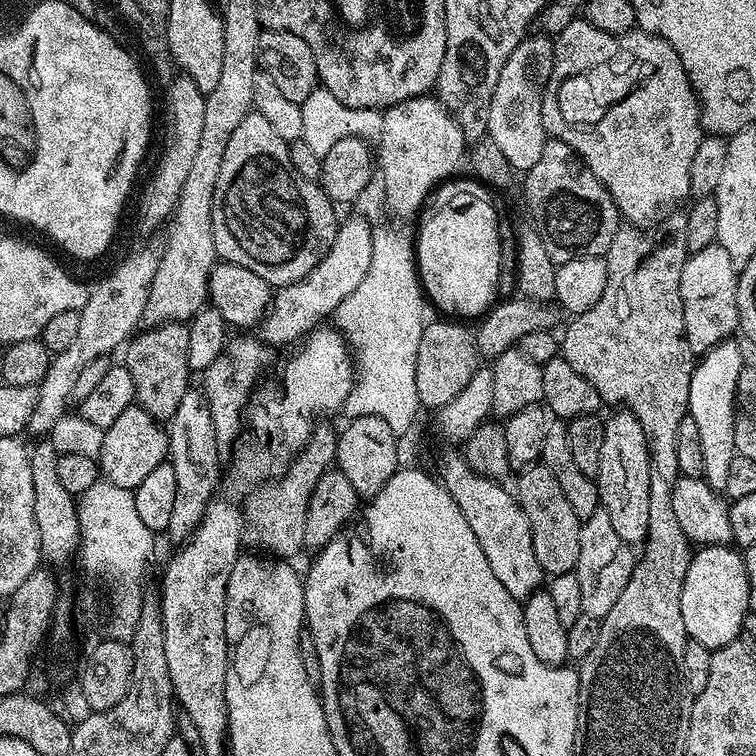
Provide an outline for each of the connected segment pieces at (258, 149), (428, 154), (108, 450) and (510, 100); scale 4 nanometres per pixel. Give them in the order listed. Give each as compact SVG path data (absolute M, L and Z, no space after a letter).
M255 110L248 112L246 118L242 118L242 122L235 128L234 134L230 134L230 142L226 145L226 154L222 157L222 170L218 170L218 183L214 186L214 202L212 203L212 233L214 234L217 257L230 264L246 266L246 270L254 270L254 274L258 274L258 278L262 278L267 284L273 286L293 284L306 278L306 274L310 274L310 270L314 270L314 266L318 266L320 259L330 250L338 227L335 212L337 209L333 202L329 200L317 181L307 180L296 171L290 160L289 145L287 141L278 136L277 131L270 126L269 122L266 122L266 118L262 114Z
M435 95L415 96L406 102L398 102L392 108L383 109L382 130L378 137L378 173L385 179L387 211L393 217L412 216L424 204L424 199L432 192L439 180L444 180L466 156L464 132L458 122L444 108L444 104Z
M140 407L122 410L122 415L104 429L98 463L103 479L114 486L135 490L142 478L146 478L146 474L154 470L154 466L165 463L168 459L168 433L165 425Z
M548 34L525 35L518 46L506 58L502 74L498 74L498 86L490 98L490 114L486 136L502 150L503 157L517 173L523 174L538 162L546 139L542 126L542 100L546 85L552 80L552 42Z

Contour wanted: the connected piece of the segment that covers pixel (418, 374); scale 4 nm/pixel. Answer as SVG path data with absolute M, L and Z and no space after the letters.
M440 318L444 320L434 319L424 325L422 330L422 338L418 347L417 366L415 367L415 385L417 387L417 396L421 405L426 409L438 410L442 406L446 406L446 402L458 398L458 394L462 394L462 390L466 390L466 386L470 382L470 378L474 378L478 367L478 353L476 351L476 338L473 329L467 328L467 323L457 322L452 318Z

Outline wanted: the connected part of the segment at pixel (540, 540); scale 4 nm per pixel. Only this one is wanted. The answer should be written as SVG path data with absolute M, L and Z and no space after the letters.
M537 462L528 468L521 468L517 476L520 477L516 480L514 495L522 514L526 514L526 522L530 522L534 558L538 558L538 566L549 577L573 571L578 562L578 542L582 523L578 514L574 514L570 502L566 502L566 494L562 494L554 474L550 474L550 470L546 470L544 464Z

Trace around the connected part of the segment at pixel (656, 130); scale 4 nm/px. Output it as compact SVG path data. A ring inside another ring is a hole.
M660 46L656 74L666 72L668 78L654 76L656 86L652 82L652 72L642 82L632 120L618 120L611 127L607 124L597 126L588 133L584 146L588 148L579 149L584 165L600 179L602 186L606 186L621 217L632 226L651 225L661 214L689 199L690 162L698 150L698 142L706 135L700 122L700 99L696 97L674 46L670 46L670 50ZM632 132L636 132L636 136L632 136Z

